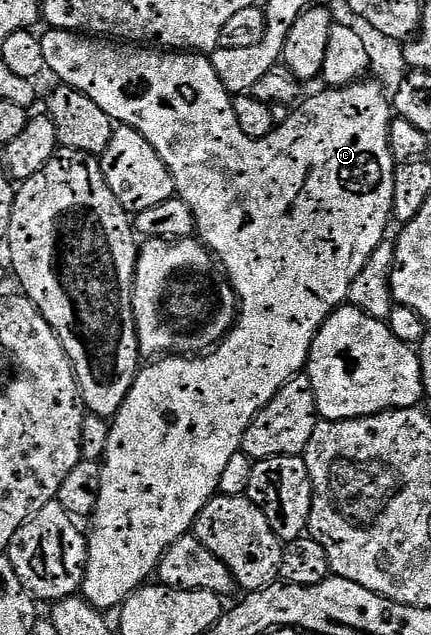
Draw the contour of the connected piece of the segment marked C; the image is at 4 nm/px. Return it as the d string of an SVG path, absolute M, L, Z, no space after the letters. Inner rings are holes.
M48 28L46 32L47 34L42 34L42 36L39 37L39 42L41 43L41 51L45 51L45 63L47 64L47 69L50 70L50 72L55 72L56 75L60 77L58 80L62 82L62 84L73 87L77 91L84 93L89 99L93 99L93 103L97 103L97 107L101 107L101 111L105 111L105 115L109 115L112 122L118 123L119 125L127 125L130 129L136 129L138 133L145 135L145 139L157 151L157 155L161 155L165 167L173 175L173 179L175 180L176 194L193 211L198 240L202 241L203 244L211 250L212 254L214 254L214 256L221 262L227 280L230 281L231 286L235 288L235 295L237 298L237 316L235 318L235 324L231 326L226 337L224 337L214 349L210 350L206 355L164 355L158 359L152 360L150 363L144 364L135 377L135 382L129 391L129 395L125 399L125 403L120 407L119 412L115 414L113 420L110 422L110 425L112 425L111 434L107 437L107 458L102 458L101 461L103 467L103 474L101 475L101 491L99 492L99 498L97 499L97 507L89 518L91 533L89 529L89 536L87 537L87 573L83 577L81 595L95 609L100 611L108 611L107 609L112 609L112 611L115 611L122 606L123 602L126 601L132 593L137 592L138 589L142 589L144 585L152 580L153 574L158 570L161 559L165 555L165 551L169 547L173 547L173 543L177 543L177 539L188 536L188 534L194 530L195 520L199 518L203 508L210 503L212 497L219 493L221 471L225 471L229 459L233 459L233 455L242 450L243 436L245 435L247 428L251 425L251 420L254 419L254 417L257 416L257 414L259 414L273 398L275 398L277 391L281 391L281 387L285 387L285 383L289 383L292 379L300 376L300 374L304 372L307 356L309 355L311 344L317 335L317 331L323 328L325 319L329 319L331 312L334 309L339 308L340 305L344 304L344 302L350 298L353 279L357 279L357 275L361 275L361 267L365 267L365 263L369 263L369 255L373 255L373 251L377 251L377 247L388 236L387 224L392 224L393 221L391 215L391 208L393 207L393 175L395 174L395 166L397 164L395 157L390 151L390 125L393 120L393 105L384 93L382 86L380 86L374 79L357 81L354 85L347 85L343 89L327 87L322 90L324 93L319 93L316 97L309 98L308 101L306 101L306 99L300 100L297 107L291 109L289 119L285 119L285 123L278 125L268 137L262 137L261 139L254 141L253 139L249 139L249 135L245 135L245 131L241 131L241 127L237 127L237 115L233 115L232 94L228 93L227 88L221 83L221 79L217 79L217 71L213 71L210 56L194 51L156 51L154 48L140 47L135 43L120 43L115 39L104 39L99 35L73 33L69 29Z

